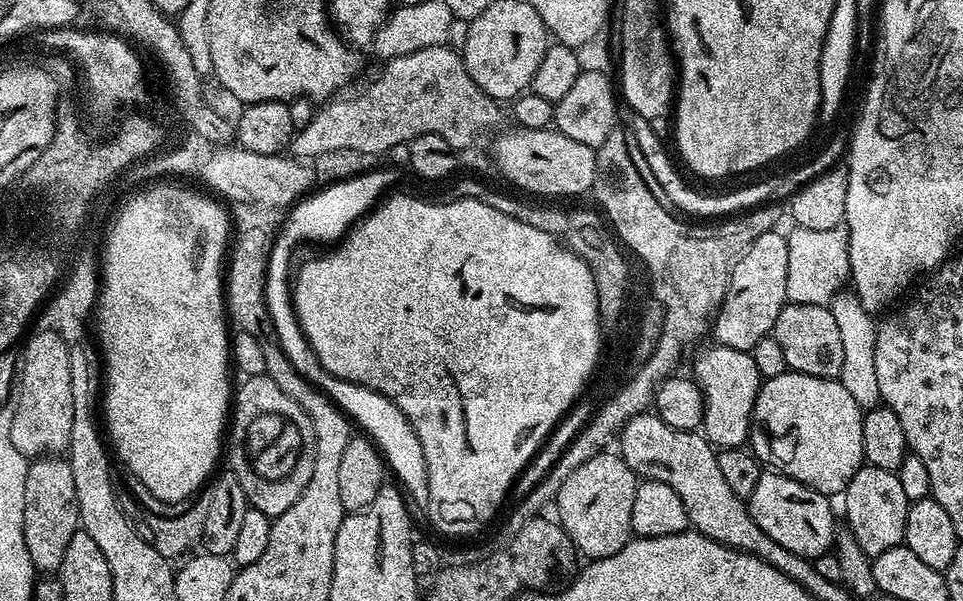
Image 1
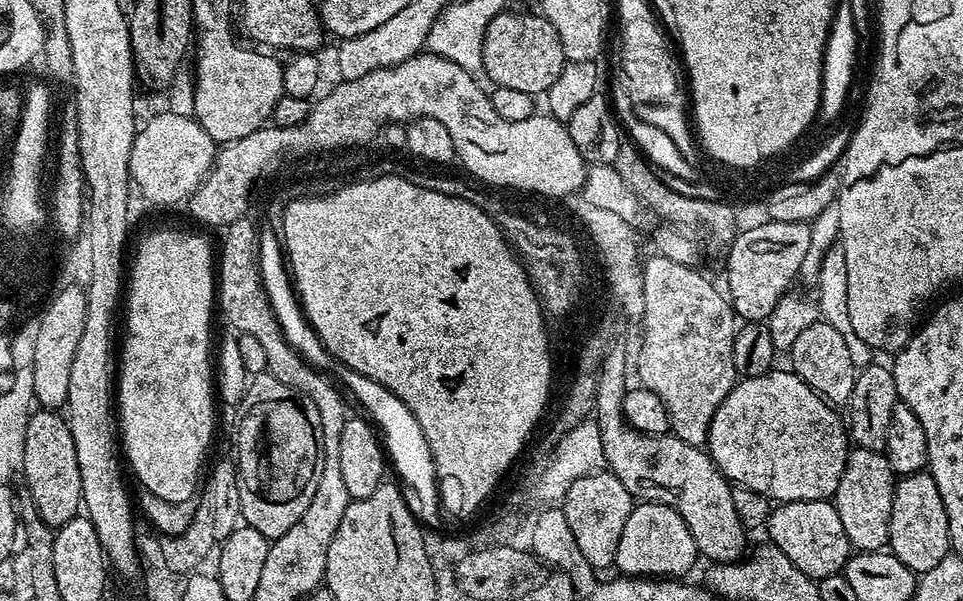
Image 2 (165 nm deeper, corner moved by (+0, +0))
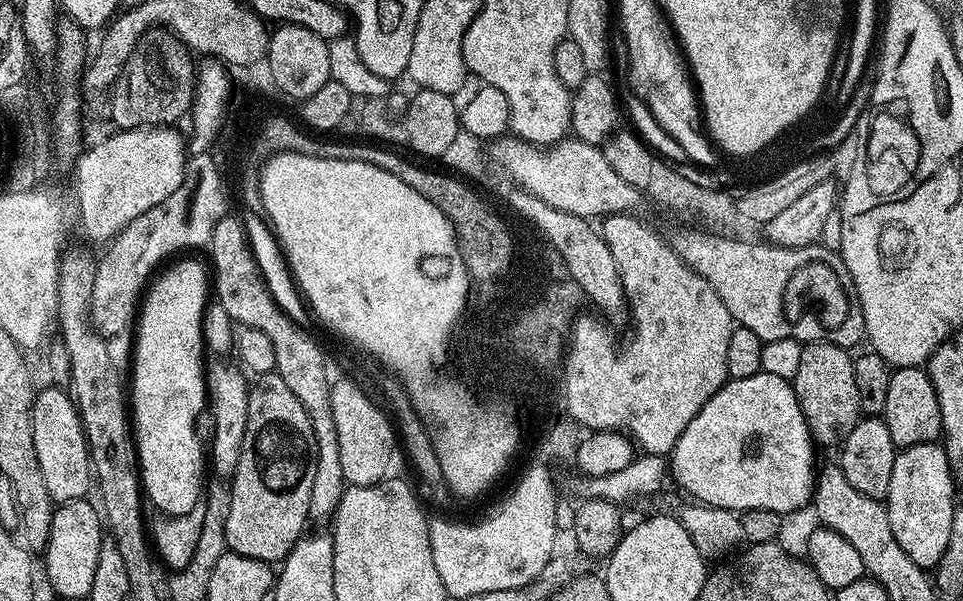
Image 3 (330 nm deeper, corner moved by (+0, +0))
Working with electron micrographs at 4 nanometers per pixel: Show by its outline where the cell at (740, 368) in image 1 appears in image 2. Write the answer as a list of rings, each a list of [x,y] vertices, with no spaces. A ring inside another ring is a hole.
[[[653,254],[652,257],[643,261],[644,288],[645,288],[645,312],[642,317],[644,324],[644,341],[640,344],[640,380],[639,383],[645,388],[654,390],[654,394],[658,394],[658,398],[662,398],[662,402],[668,407],[668,418],[670,421],[671,435],[678,437],[682,442],[686,442],[695,448],[704,448],[708,443],[708,431],[710,424],[714,418],[714,414],[718,410],[718,406],[722,406],[722,402],[726,398],[726,394],[730,394],[730,390],[737,382],[736,367],[734,366],[734,338],[736,337],[736,329],[738,327],[738,317],[732,311],[731,303],[723,291],[720,292],[703,276],[700,272],[695,272],[695,267],[687,264],[679,264],[678,262],[670,262],[670,258]]]

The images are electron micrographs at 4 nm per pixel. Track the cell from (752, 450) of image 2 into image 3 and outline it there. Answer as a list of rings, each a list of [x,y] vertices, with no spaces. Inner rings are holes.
[[[762,370],[750,378],[729,379],[710,397],[706,406],[702,406],[702,410],[698,410],[698,414],[694,414],[690,426],[686,426],[686,430],[682,430],[674,450],[670,454],[670,476],[671,479],[676,479],[689,492],[687,495],[693,501],[708,504],[710,507],[722,507],[737,514],[746,510],[774,510],[781,514],[787,514],[787,512],[796,512],[799,508],[806,507],[807,504],[809,507],[813,503],[818,475],[815,450],[817,451],[810,430],[806,426],[806,418],[798,406],[796,391],[792,388],[791,383],[778,378],[778,374],[770,374]]]

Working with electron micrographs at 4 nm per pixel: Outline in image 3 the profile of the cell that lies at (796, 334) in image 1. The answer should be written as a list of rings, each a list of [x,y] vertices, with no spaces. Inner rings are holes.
[[[804,344],[802,363],[798,366],[798,374],[790,383],[796,391],[798,406],[806,418],[806,426],[817,445],[843,444],[850,430],[854,430],[854,426],[862,418],[858,402],[858,382],[854,382],[852,361],[849,349],[840,348],[836,344]]]

